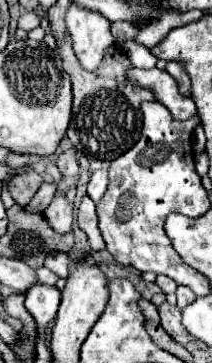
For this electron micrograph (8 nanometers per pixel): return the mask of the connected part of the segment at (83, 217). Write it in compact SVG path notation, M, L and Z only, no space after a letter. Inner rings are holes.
M84 196L80 206L78 206L78 226L84 230L84 234L88 236L88 242L90 242L90 248L92 252L98 252L98 250L104 250L104 240L100 236L100 230L98 230L98 214L96 214L96 204Z

